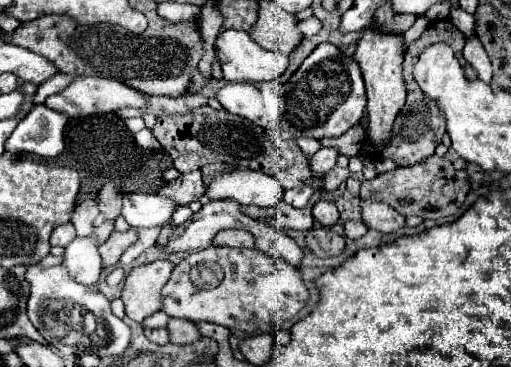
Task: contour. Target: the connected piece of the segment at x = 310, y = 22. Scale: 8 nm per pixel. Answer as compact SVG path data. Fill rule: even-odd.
M308 17L304 21L298 21L298 29L300 29L304 39L310 39L310 37L314 37L322 29L322 23L316 17Z

